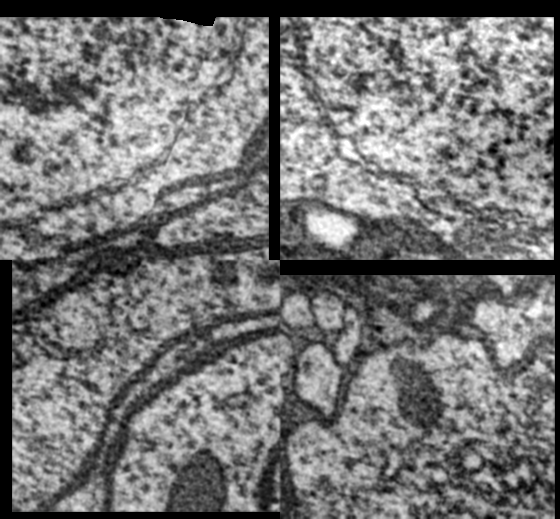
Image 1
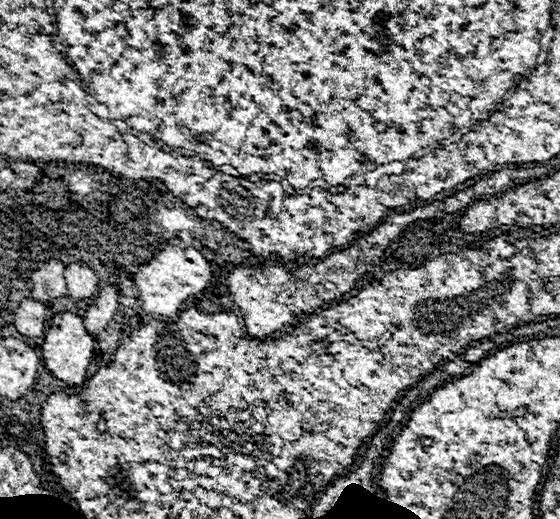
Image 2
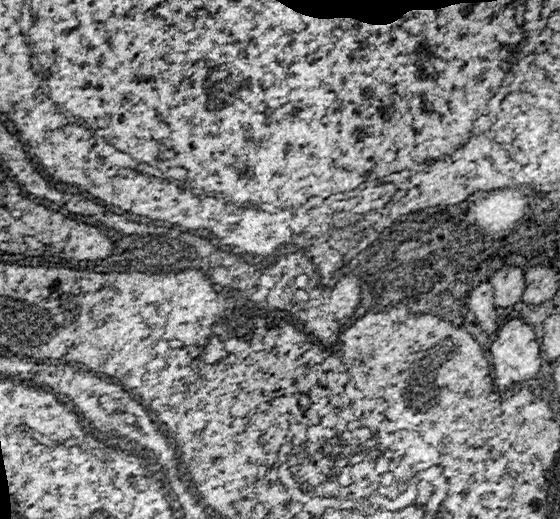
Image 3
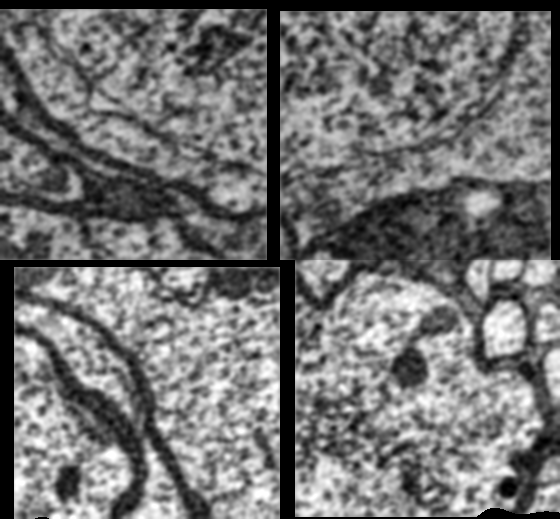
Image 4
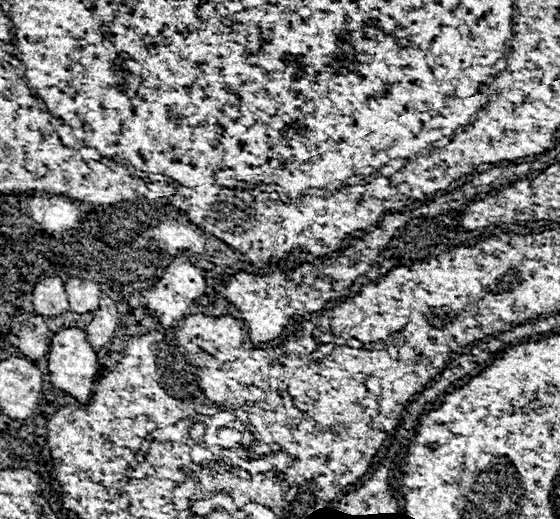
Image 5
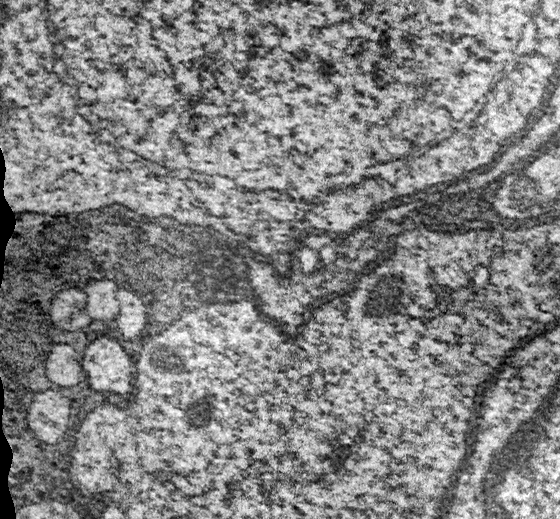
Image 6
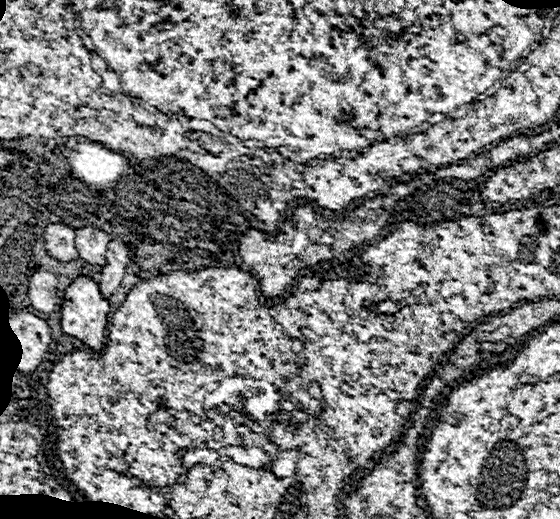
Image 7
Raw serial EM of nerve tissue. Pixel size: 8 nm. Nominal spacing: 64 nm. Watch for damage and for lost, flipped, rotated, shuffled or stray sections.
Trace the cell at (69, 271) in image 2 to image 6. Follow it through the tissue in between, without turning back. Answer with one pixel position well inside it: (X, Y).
(100, 297)

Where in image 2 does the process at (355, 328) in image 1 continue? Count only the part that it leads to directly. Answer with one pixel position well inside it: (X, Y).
(104, 310)

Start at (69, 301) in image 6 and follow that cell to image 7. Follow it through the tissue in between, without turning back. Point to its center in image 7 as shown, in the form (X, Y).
(59, 239)

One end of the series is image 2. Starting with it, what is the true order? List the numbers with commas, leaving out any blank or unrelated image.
2, 5, 1, 7, 3, 4, 6

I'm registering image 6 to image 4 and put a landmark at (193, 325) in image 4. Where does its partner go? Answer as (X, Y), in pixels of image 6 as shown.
(417, 347)

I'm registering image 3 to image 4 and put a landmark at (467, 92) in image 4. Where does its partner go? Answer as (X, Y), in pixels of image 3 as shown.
(473, 99)

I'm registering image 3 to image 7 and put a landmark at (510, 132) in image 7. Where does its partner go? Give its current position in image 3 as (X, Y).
(84, 194)

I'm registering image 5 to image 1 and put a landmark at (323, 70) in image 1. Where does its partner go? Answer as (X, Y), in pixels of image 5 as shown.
(38, 56)

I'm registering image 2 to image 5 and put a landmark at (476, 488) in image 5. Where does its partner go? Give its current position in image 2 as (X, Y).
(464, 488)

